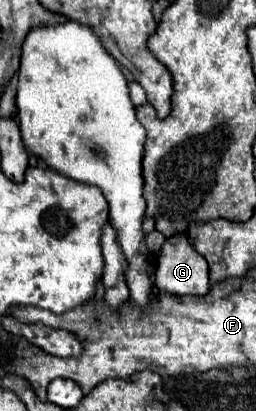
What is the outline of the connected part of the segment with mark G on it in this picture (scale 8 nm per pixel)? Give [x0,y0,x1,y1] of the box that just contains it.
[154,234,210,296]

